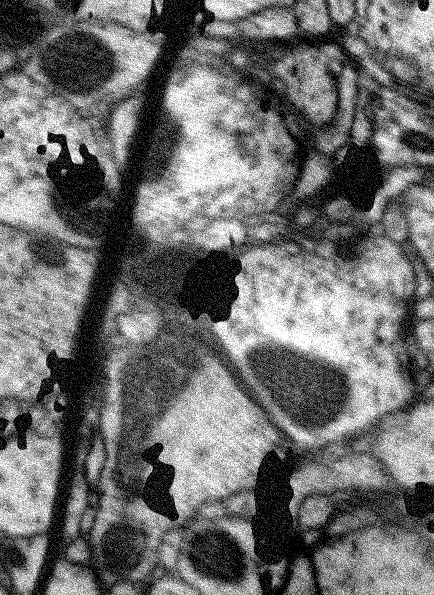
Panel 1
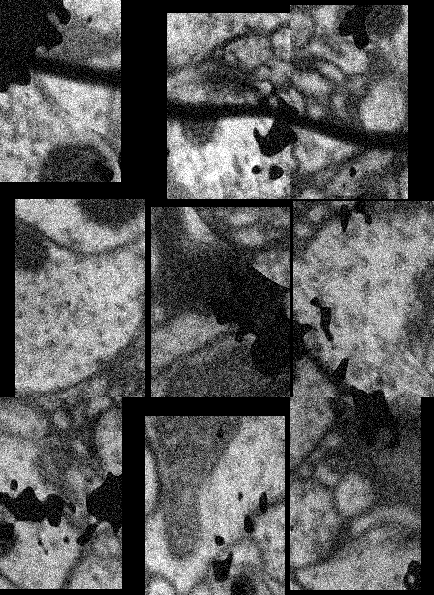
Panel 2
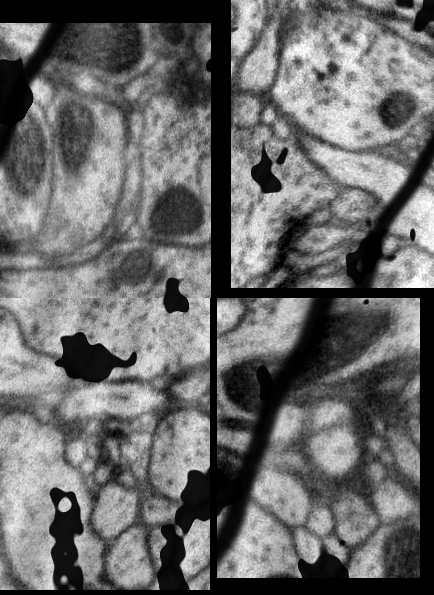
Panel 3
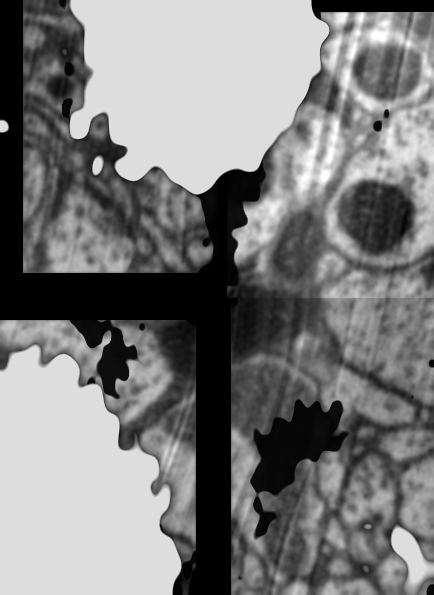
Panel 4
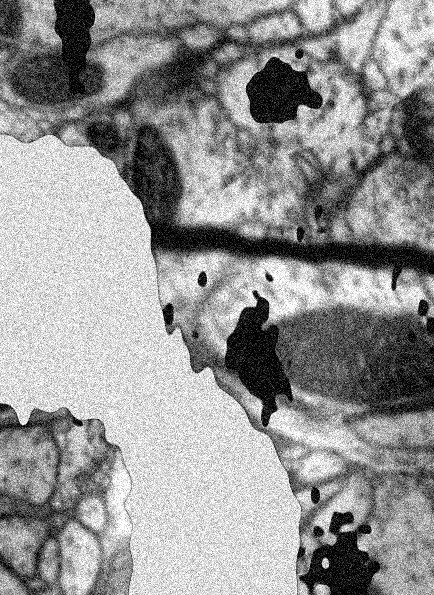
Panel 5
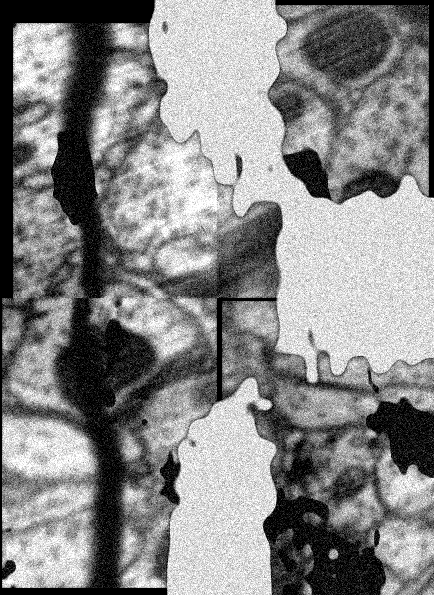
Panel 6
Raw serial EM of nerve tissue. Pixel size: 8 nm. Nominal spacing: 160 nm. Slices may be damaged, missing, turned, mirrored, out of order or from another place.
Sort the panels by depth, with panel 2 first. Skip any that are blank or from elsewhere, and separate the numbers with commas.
2, 4, 1, 6, 5, 3

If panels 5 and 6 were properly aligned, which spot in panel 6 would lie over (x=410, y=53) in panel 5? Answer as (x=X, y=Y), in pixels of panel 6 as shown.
(x=60, y=47)

